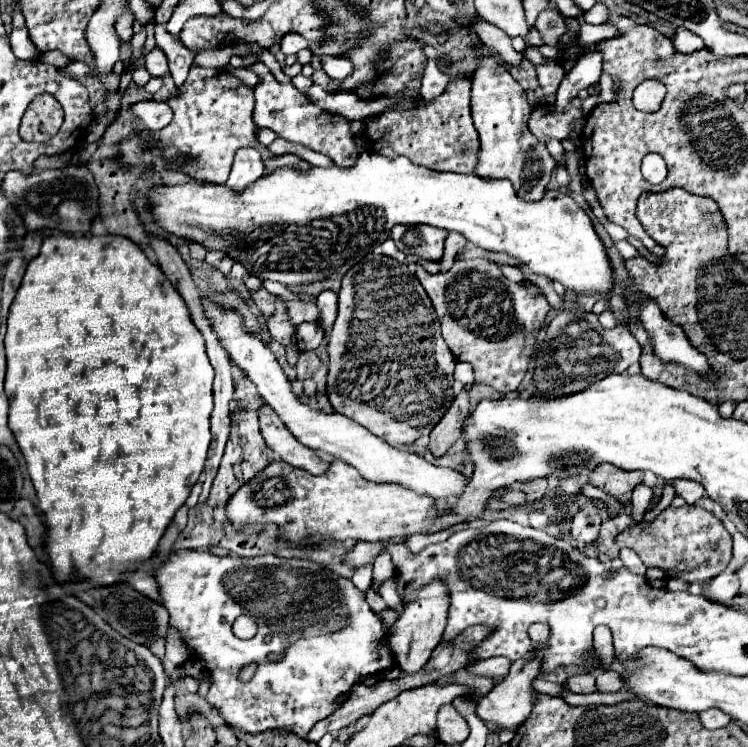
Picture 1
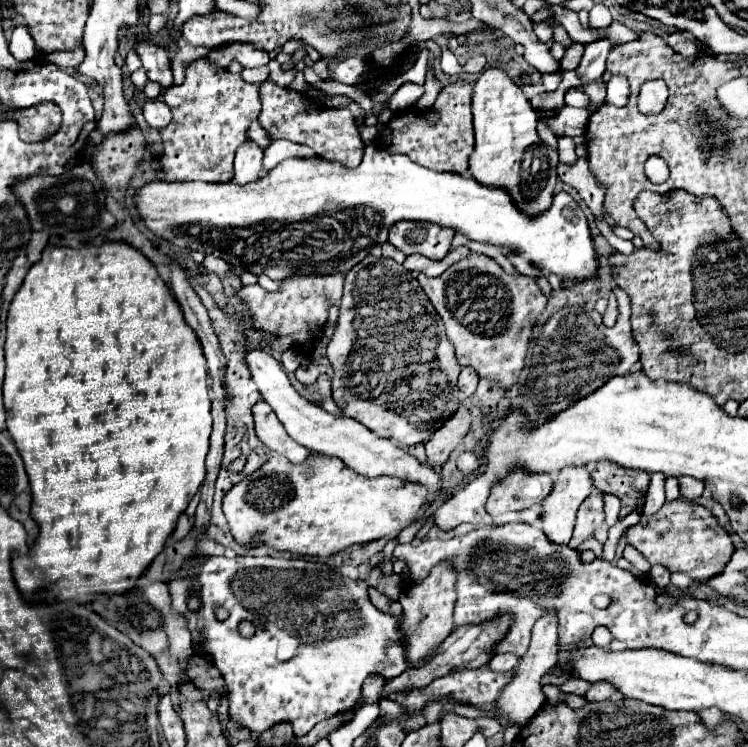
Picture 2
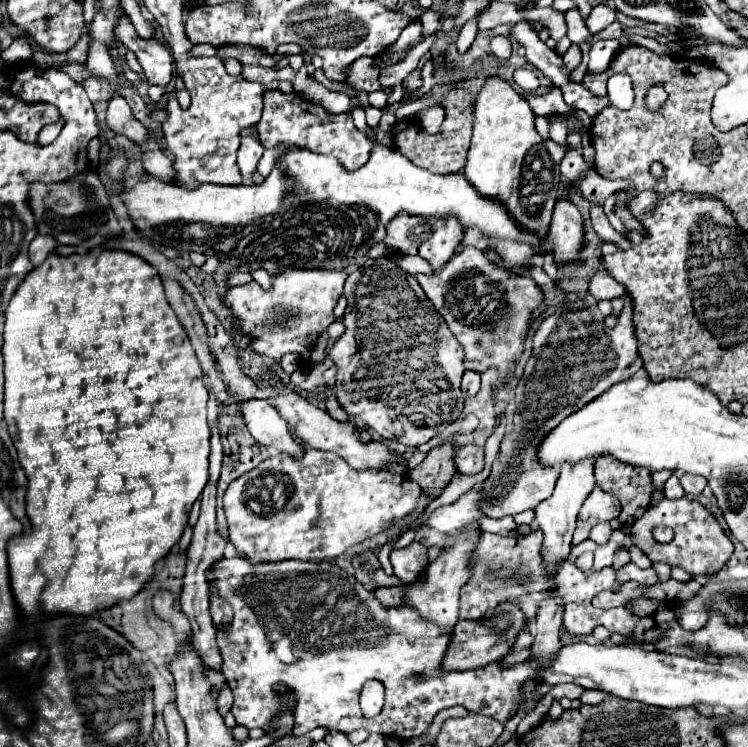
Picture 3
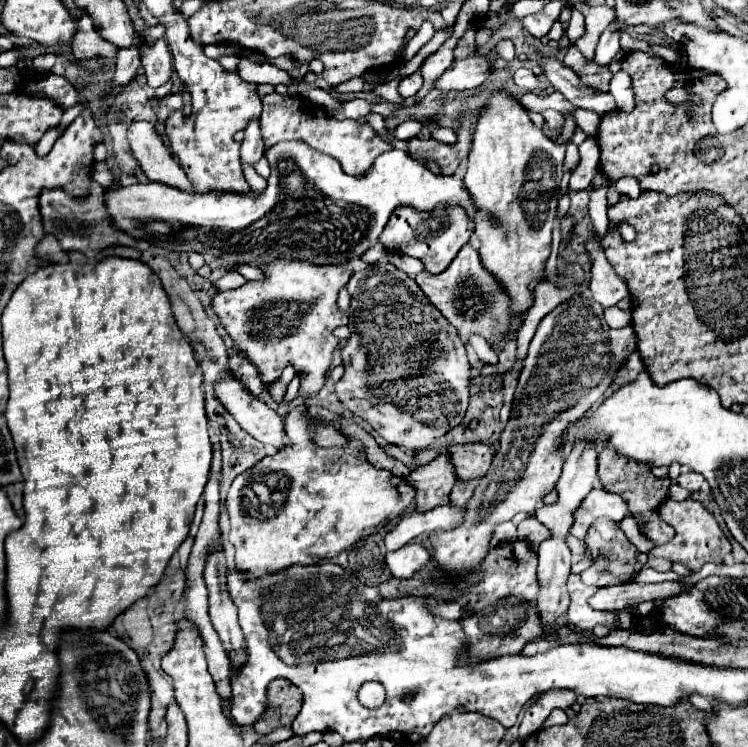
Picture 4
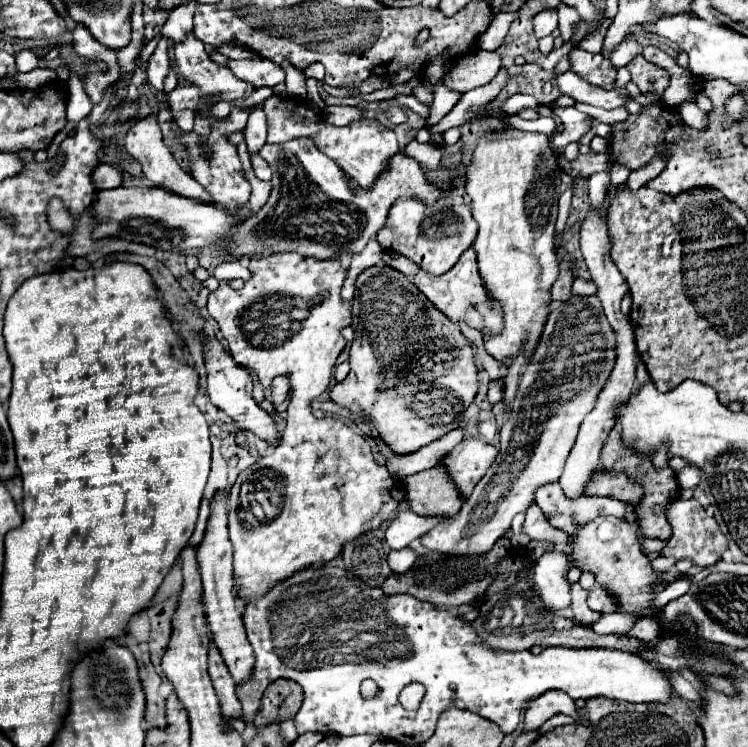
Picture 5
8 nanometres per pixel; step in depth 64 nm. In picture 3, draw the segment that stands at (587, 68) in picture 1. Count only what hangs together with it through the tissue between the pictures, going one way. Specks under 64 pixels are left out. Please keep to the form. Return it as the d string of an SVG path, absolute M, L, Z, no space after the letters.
M600 40L592 44L588 52L588 74L602 74L608 70L608 62L612 60L612 54L616 54L618 40Z

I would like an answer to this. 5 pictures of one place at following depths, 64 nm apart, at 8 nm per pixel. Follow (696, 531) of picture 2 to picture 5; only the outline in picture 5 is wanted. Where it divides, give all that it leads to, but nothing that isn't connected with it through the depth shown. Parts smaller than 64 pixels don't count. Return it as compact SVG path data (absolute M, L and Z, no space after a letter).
M674 500L666 506L666 518L672 526L672 538L660 550L660 556L672 556L676 560L688 558L694 566L712 566L716 564L722 554L728 550L728 540L722 534L718 522L706 514L706 510L694 500Z

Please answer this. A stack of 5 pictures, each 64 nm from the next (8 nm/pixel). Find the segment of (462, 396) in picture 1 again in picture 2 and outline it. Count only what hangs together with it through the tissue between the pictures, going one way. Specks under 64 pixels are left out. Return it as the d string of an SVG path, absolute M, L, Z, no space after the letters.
M460 406L446 422L440 426L434 434L432 440L424 442L426 446L426 456L428 456L428 466L440 470L440 464L448 460L448 454L460 444L460 440L468 432L468 420L470 412L466 406Z

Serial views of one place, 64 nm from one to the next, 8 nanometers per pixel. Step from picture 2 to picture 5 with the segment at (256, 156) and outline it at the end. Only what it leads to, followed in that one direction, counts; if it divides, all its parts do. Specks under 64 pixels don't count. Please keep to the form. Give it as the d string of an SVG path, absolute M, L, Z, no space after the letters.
M258 106L250 118L248 118L248 124L244 128L244 140L246 140L246 146L248 146L248 154L254 156L260 152L260 148L266 144L266 118L264 118L264 112L262 112L262 106Z

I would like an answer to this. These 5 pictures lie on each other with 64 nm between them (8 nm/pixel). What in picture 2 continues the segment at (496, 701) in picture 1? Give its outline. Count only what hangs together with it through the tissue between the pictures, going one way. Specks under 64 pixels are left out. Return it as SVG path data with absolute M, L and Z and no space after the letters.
M552 612L544 614L544 618L540 618L534 628L532 628L532 642L528 652L520 658L518 666L512 670L512 680L502 688L500 696L496 698L496 706L494 710L486 710L486 708L474 708L474 706L460 706L456 702L452 702L452 706L444 706L442 714L446 710L454 710L454 712L464 712L470 714L470 718L484 718L484 716L492 716L492 718L502 718L508 724L514 726L524 726L538 710L540 706L546 702L546 696L540 690L540 678L554 668L558 662L558 646L556 646L556 618Z

